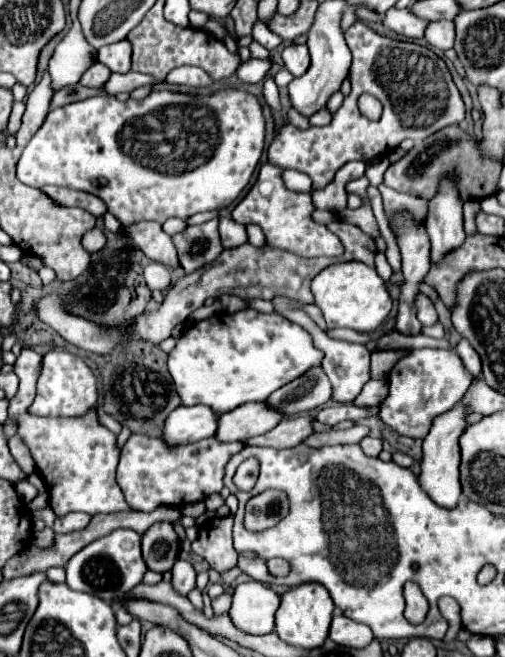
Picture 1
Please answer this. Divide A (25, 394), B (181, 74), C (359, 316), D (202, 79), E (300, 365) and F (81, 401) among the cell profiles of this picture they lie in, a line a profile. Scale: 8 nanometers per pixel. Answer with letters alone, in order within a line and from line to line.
A
B D
C
E
F

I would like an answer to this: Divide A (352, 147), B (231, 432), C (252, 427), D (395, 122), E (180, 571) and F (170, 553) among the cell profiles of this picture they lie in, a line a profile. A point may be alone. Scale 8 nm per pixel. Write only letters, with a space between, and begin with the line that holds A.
A D
B C
E
F

